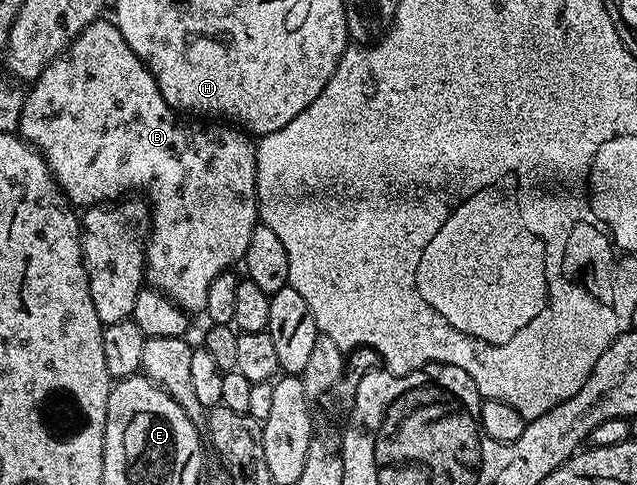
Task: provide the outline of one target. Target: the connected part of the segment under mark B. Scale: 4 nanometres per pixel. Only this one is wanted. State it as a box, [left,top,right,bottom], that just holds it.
[17,20,260,312]

